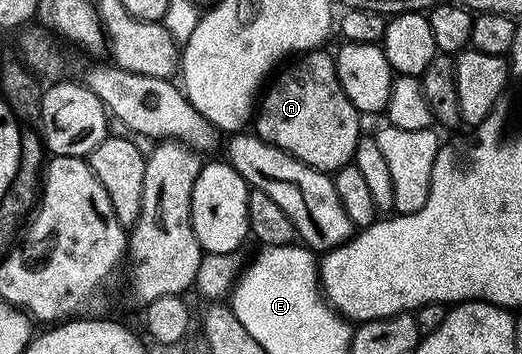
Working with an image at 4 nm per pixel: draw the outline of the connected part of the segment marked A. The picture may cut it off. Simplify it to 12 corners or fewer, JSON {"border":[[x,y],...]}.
{"border":[[303,53],[266,88],[254,132],[332,174],[362,116],[333,53]]}

